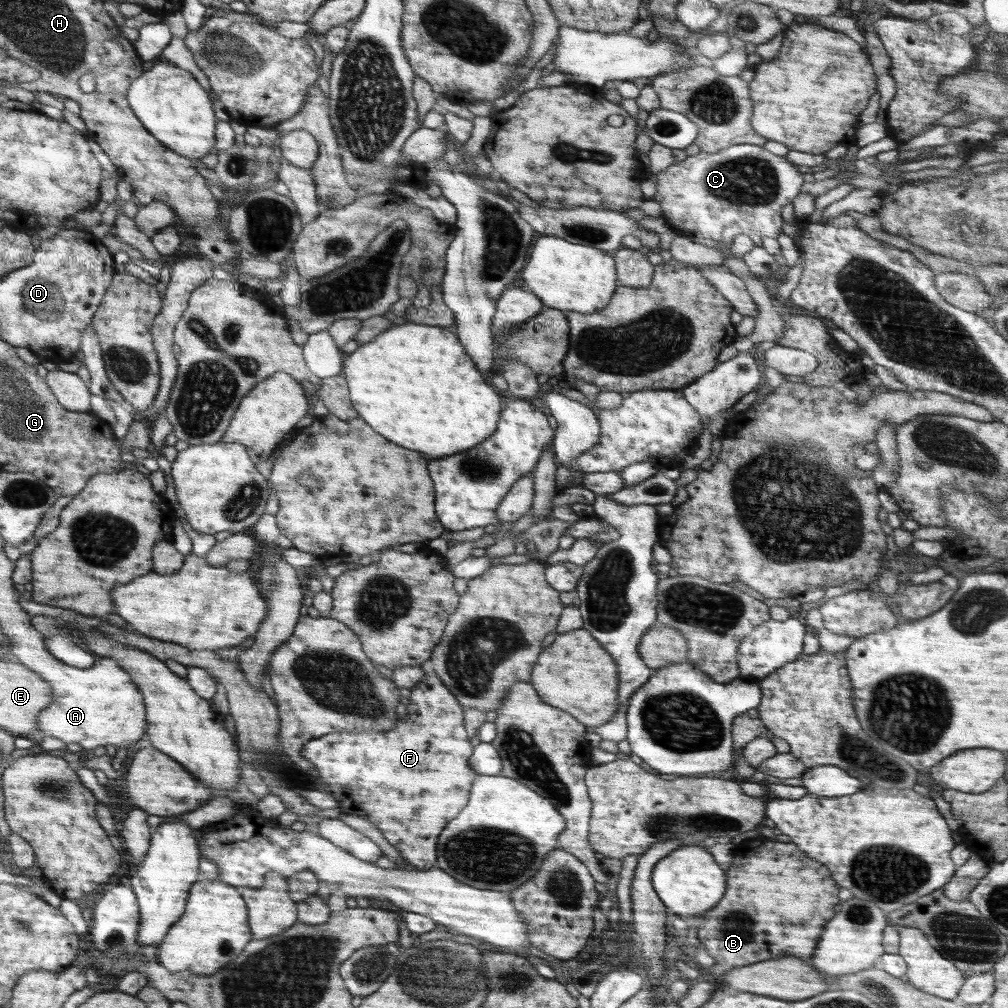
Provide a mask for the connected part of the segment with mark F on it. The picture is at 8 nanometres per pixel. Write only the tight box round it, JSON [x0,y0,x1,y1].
[301,674,478,870]

